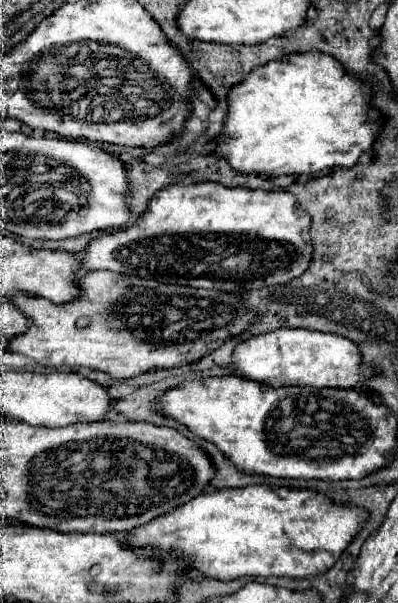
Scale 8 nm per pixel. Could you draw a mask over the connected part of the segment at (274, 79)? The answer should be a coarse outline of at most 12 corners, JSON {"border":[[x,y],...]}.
{"border":[[317,50],[233,86],[215,152],[241,176],[351,168],[369,88]]}

